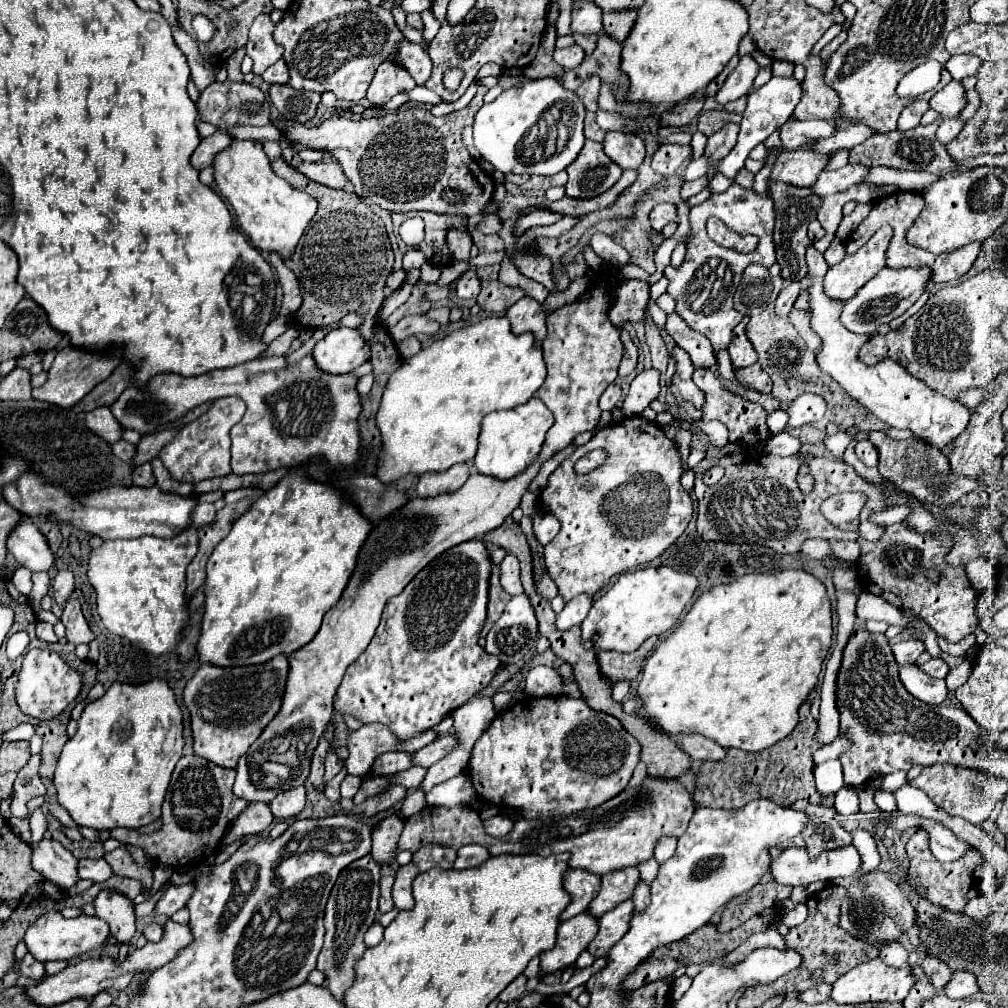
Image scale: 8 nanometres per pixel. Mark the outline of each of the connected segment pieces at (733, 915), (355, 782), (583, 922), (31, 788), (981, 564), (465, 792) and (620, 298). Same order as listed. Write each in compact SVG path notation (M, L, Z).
M769 881L765 885L757 883L753 889L749 889L749 893L739 895L725 905L725 911L723 911L723 917L721 917L721 923L717 925L717 929L721 933L737 929L747 919L773 907L777 901L787 899L791 895L791 891L793 891L793 887L777 885L777 881Z
M347 775L347 777L343 779L343 783L341 783L341 797L351 799L351 797L357 793L359 785L361 785L361 777L355 777L355 775L351 777L351 775Z
M585 911L575 915L567 921L559 923L557 929L557 943L551 951L543 951L541 957L541 971L553 973L563 967L569 967L577 961L579 953L593 941L597 935L597 919Z
M33 755L29 763L19 771L11 797L11 815L27 817L27 801L45 795L45 785L41 781L39 767L41 767L41 755Z
M977 557L975 561L971 561L965 567L965 571L967 571L967 577L969 577L971 587L977 593L983 593L983 591L993 589L993 585L995 585L995 573L993 573L991 563L985 557Z
M457 775L443 785L435 785L427 793L427 803L429 805L443 805L443 807L455 807L460 804L470 804L475 802L477 793L475 792L470 778L467 775Z
M627 279L613 295L611 321L615 325L623 325L625 321L645 323L645 319L647 319L647 303L649 303L649 295L647 295L647 299L635 295L635 281Z

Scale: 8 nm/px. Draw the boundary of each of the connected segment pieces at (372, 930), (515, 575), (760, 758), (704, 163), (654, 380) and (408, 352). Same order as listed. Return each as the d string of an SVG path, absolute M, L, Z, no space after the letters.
M373 923L373 925L369 927L369 931L365 933L365 945L367 945L367 947L373 947L373 945L377 945L381 939L383 939L383 927L381 927L379 923Z
M505 555L501 561L501 587L505 593L515 597L517 593L523 593L523 585L519 581L519 561L513 555Z
M809 701L799 707L799 723L789 733L789 737L777 741L775 747L769 747L761 753L745 753L739 749L727 749L725 761L703 761L699 771L695 773L695 791L693 799L697 805L707 807L721 807L721 809L739 809L745 803L769 797L781 807L791 807L799 799L807 799L811 803L833 805L835 795L821 795L815 787L813 777L813 759L811 755L823 743L815 737L817 721L809 713Z
M701 155L699 159L693 159L693 161L683 169L683 179L685 179L685 181L693 181L693 179L697 179L697 177L703 177L703 175L707 173L709 165L713 165L713 163L711 163L709 157L705 157L705 155Z
M645 369L641 371L629 387L629 395L623 401L621 409L625 413L625 417L635 417L639 415L645 407L649 407L649 403L653 399L659 397L659 371L657 369Z
M409 337L409 339L401 341L401 343L397 343L397 349L399 349L403 359L409 359L409 357L413 357L413 355L417 355L421 351L421 343L419 343L417 337Z

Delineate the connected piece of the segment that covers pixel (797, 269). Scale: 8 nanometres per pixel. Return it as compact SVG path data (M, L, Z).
M773 181L769 185L769 195L775 203L775 253L777 263L781 267L781 277L785 283L789 281L801 281L807 277L807 265L805 265L805 247L811 243L807 239L807 225L811 219L817 217L823 197L817 197L811 187L797 187L797 185L785 185L783 181Z

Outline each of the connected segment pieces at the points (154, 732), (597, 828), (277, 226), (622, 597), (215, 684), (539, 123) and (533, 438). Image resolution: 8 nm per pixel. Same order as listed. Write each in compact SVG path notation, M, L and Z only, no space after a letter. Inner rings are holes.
M167 679L141 685L113 683L103 697L85 707L75 737L63 747L53 779L57 799L75 823L85 827L149 825L161 815L161 803L183 747L183 711Z
M647 775L639 787L623 789L617 797L605 801L597 809L547 819L519 819L505 837L493 837L489 841L489 853L551 855L569 851L569 867L581 867L605 875L651 859L661 837L681 837L685 833L693 811L693 799L679 779Z
M231 139L229 149L213 159L213 177L221 195L237 213L237 223L251 243L261 251L277 251L281 259L289 257L301 239L307 223L317 211L317 201L303 191L293 189L271 171L261 143L253 139Z
M643 567L623 573L613 587L593 601L587 619L581 623L585 639L591 639L595 649L633 651L647 637L667 633L683 613L697 589L697 579L689 573L679 573L671 567Z
M277 655L261 665L235 669L201 665L183 693L185 705L191 711L195 753L221 767L237 767L239 757L261 735L267 723L279 713L281 697L285 695L287 675L289 659L285 655Z
M557 77L517 81L513 87L503 89L493 103L485 103L477 111L473 121L475 149L495 167L495 171L501 173L555 175L563 171L573 159L577 159L585 143L583 119L587 109L585 105L573 107L573 103L581 103L575 97L575 91L565 89ZM559 101L573 107L573 113L565 119L553 117L557 111L553 107Z
M537 397L509 411L493 411L485 415L479 435L479 449L475 455L475 467L483 475L497 479L509 479L521 473L539 453L547 429L553 425L553 413Z

